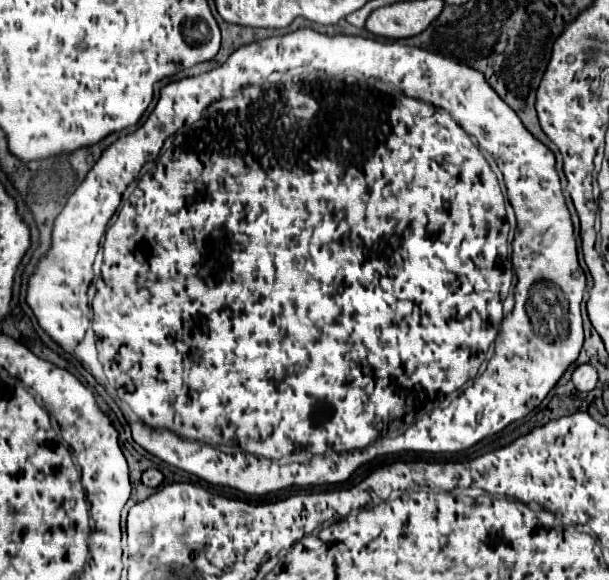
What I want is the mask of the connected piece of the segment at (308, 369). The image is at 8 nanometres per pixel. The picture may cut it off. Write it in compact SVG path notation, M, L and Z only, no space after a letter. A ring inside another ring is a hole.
M298 28L298 30L294 30L294 32L288 32L288 34L284 34L284 36L272 36L272 38L266 38L266 40L260 40L260 42L252 42L252 44L246 44L246 46L240 46L240 48L238 48L238 50L234 50L234 52L232 52L232 54L230 54L230 56L228 56L228 60L226 60L226 62L224 62L224 64L222 64L222 66L218 66L218 68L214 68L214 70L210 70L210 72L204 72L204 74L198 74L198 76L190 76L190 78L184 78L184 80L178 80L178 82L170 82L170 84L166 84L166 86L162 86L162 88L160 88L160 100L158 100L158 104L156 104L156 108L154 108L154 110L152 110L152 114L150 114L150 116L148 116L148 120L146 120L146 122L144 122L144 124L142 124L142 126L138 126L138 128L136 128L136 130L134 130L134 132L132 132L132 134L126 134L126 136L120 136L120 138L118 138L118 140L116 140L116 142L112 142L112 144L110 144L110 146L108 146L108 148L106 148L106 150L104 150L104 152L102 152L102 156L100 156L100 160L98 160L98 162L96 162L96 164L94 164L94 168L92 168L92 170L90 170L90 172L88 172L88 174L86 174L86 178L84 178L84 182L82 182L82 184L80 184L80 186L78 186L78 188L76 188L76 192L74 192L74 194L72 194L72 196L70 196L70 198L68 198L68 204L66 204L66 206L64 206L64 210L62 210L62 212L60 212L60 216L58 216L58 218L56 218L56 222L54 222L54 230L52 230L52 250L50 250L50 252L48 252L48 256L46 256L46 258L44 258L44 260L40 260L40 264L38 264L38 268L36 268L36 274L34 274L34 276L32 276L32 278L30 278L30 282L28 282L28 294L26 294L26 302L28 302L28 304L30 304L30 308L32 308L32 312L34 312L34 316L36 316L36 318L38 318L38 324L40 324L40 326L42 326L42 328L44 328L44 330L46 330L46 332L48 332L48 334L50 334L50 336L52 336L52 340L56 340L56 342L58 342L58 344L60 344L60 346L62 346L62 348L64 348L64 350L66 350L66 352L70 352L70 354L71 354L71 355L73 355L73 356L74 356L74 357L75 357L75 358L76 358L76 360L78 360L78 361L80 361L80 362L81 362L81 363L82 363L82 365L83 365L83 366L84 366L84 368L85 368L85 369L86 369L86 370L88 370L88 371L89 371L89 372L90 372L90 373L91 373L91 374L92 374L92 376L93 376L93 377L94 377L94 378L95 378L95 380L96 380L96 381L97 381L97 382L98 382L98 383L99 383L99 384L100 384L100 385L102 385L102 386L103 386L103 387L104 387L104 382L106 382L106 378L108 378L108 382L110 382L110 384L112 384L112 386L116 386L116 392L118 392L118 398L120 398L120 400L122 400L122 402L126 402L126 404L128 404L128 406L130 406L130 408L132 408L132 410L128 410L128 408L126 408L126 406L122 406L122 404L118 404L118 402L116 402L116 404L117 404L117 405L118 405L118 406L119 406L119 408L120 408L120 409L121 409L121 411L122 411L122 412L123 412L123 415L124 415L124 417L125 417L125 419L126 419L126 421L127 421L127 422L128 422L128 424L129 424L129 426L130 426L130 428L131 428L131 432L132 432L132 438L134 438L134 440L136 440L136 442L138 442L138 444L140 444L140 446L142 446L142 448L144 448L144 450L146 450L146 452L150 452L150 454L154 454L154 456L158 456L158 458L160 458L160 460L164 460L164 462L168 462L168 464L172 464L172 466L176 466L176 468L182 468L182 470L186 470L186 472L190 472L190 474L196 474L196 476L198 476L198 478L202 478L202 480L206 480L206 482L210 482L210 484L218 484L218 486L230 486L230 488L234 488L234 490L240 490L240 492L244 492L244 494L254 494L254 496L262 496L262 494L268 494L268 492L276 492L276 490L282 490L282 489L284 489L284 488L288 488L288 487L291 487L291 486L300 486L300 487L308 487L308 486L320 486L320 484L336 484L336 482L344 482L344 480L348 480L348 478L350 478L350 474L352 474L352 472L354 472L354 470L356 470L356 468L358 468L358 466L362 466L362 464L366 464L366 462L368 462L368 460L372 460L372 458L376 458L376 456L382 456L382 454L396 454L396 452L408 452L408 450L414 450L414 452L434 452L434 454L436 454L436 452L462 452L462 450L468 450L468 448L470 448L470 446L474 446L474 444L476 444L476 442L480 442L480 440L482 440L482 438L486 438L486 436L492 436L492 434L496 434L496 432L500 432L500 430L502 430L502 428L506 428L506 426L508 426L508 424L510 424L510 422L514 422L514 420L520 420L520 418L524 418L524 416L526 416L526 414L528 414L528 412L530 412L530 410L534 410L534 408L536 408L536 406L538 406L538 404L540 404L540 402L542 402L542 400L544 400L544 398L546 398L546 394L548 394L548 392L550 392L550 388L552 388L552 386L554 386L554 384L556 384L556 382L558 382L558 380L560 380L560 376L562 376L562 374L564 374L564 372L566 372L566 368L568 368L568 366L570 366L570 364L572 364L572 362L574 362L574 360L576 360L576 358L578 358L578 354L580 354L580 348L582 348L582 342L584 342L584 332L582 332L582 316L580 316L580 302L582 302L582 294L584 294L584 288L586 288L586 276L584 276L584 270L582 270L582 268L580 268L580 264L578 264L578 252L576 252L576 236L574 236L574 222L572 222L572 218L570 218L570 212L568 212L568 208L566 208L566 200L564 200L564 194L562 194L562 186L560 186L560 178L558 178L558 172L556 172L556 162L554 162L554 154L552 154L552 152L550 152L550 150L548 150L548 148L546 148L546 146L544 146L544 144L542 144L542 142L540 142L540 140L536 140L536 138L534 138L534 136L532 136L532 134L528 134L528 130L524 130L524 124L522 124L522 122L520 122L520 118L518 118L518 116L516 116L516 114L514 114L514 112L512 112L512 108L510 108L510 106L508 106L508 104L504 104L504 102L502 102L502 100L500 100L500 98L498 98L498 94L496 94L496 92L494 92L494 88L492 88L492 86L490 86L490 84L488 84L488 82L486 82L486 78L484 78L484 74L482 74L482 72L478 72L478 70L474 70L474 68L470 68L470 66L466 66L466 64L460 64L460 62L454 62L454 60L448 60L448 58L444 58L444 56L440 56L440 54L432 54L432 52L426 52L426 50L422 50L422 48L416 48L416 46L402 46L402 44L396 44L396 42L394 42L394 44L388 44L388 42L378 42L378 40L372 40L372 38L364 38L364 36L348 36L348 34L336 34L336 36L328 36L328 34L320 34L320 32L316 32L316 30L312 30L312 28ZM178 130L210 130L210 132L178 132ZM240 146L256 146L256 148L258 148L258 150L264 150L264 154L244 154L244 158L236 158L236 150L240 150ZM501 172L502 172L502 176L504 176L504 186L505 186L505 189L506 189L506 190L507 190L507 191L505 191L505 193L503 193L503 191L502 191L502 190L505 190L505 189L504 189L504 188L503 188L503 189L502 189L502 187L501 187L501 184L500 184L500 183L499 183L499 181L498 181L498 176L499 176L499 175L501 175ZM134 180L138 180L138 182L136 182L136 188L134 188L134 192L132 192L132 194L130 194L130 198L128 198L128 202L126 202L126 208L122 208L122 210L120 210L120 212L118 212L118 216L116 216L116 222L114 222L114 224L112 224L112 226L110 226L110 228L108 228L108 232L106 232L106 226L108 226L108 222L109 222L109 221L110 221L110 220L111 220L111 218L112 218L112 217L113 217L113 216L114 216L114 215L115 215L115 214L116 214L116 213L117 213L117 211L118 211L118 209L119 209L119 206L120 206L120 200L122 200L122 194L124 194L124 190L126 190L126 186L128 186L128 184L130 184L130 182L134 182ZM506 204L510 204L510 205L511 205L511 207L512 207L512 209L513 209L513 212L514 212L514 214L515 214L515 217L506 217L506 216L507 216L507 215L508 215L508 211L507 211L507 210L506 210L506 209L507 209L507 208L506 208ZM508 218L509 218L509 219L513 219L513 220L515 220L515 221L514 221L514 222L512 222L512 223L513 223L513 227L512 227L512 224L511 224L511 225L510 225L510 224L509 224L509 222L508 222ZM105 232L106 232L106 240L104 240L104 264L102 264L102 276L100 276L100 282L98 282L98 284L96 284L96 288L98 288L98 290L96 290L96 291L95 291L95 292L96 292L96 296L94 296L94 297L93 297L93 298L94 298L94 300L93 300L93 299L92 299L92 300L91 300L91 299L90 299L90 298L89 298L89 297L88 297L88 296L86 296L86 290L88 290L88 292L92 292L92 289L91 289L91 287L92 287L92 286L91 286L91 285L92 285L92 276L94 276L94 274L92 274L92 264L94 264L94 256L96 256L96 254L97 254L97 252L98 252L98 250L99 250L99 248L100 248L100 246L101 246L101 243L102 243L102 238L103 238L103 237L104 237L104 235L105 235ZM513 279L518 279L518 284L516 284L516 285L515 285L515 286L514 286L514 287L516 287L516 290L514 290L514 296L516 296L516 306L514 306L514 310L512 310L512 312L510 312L510 314L508 314L508 316L504 316L504 320L502 320L502 302L504 302L504 298L506 298L506 297L507 297L507 296L508 296L508 294L509 294L509 292L510 292L510 290L511 290L511 288L512 288L512 287L513 287L513 286L512 286L512 280L513 280ZM558 300L564 300L564 308L554 308L554 306L558 306ZM526 306L536 306L536 318L530 318L530 316L528 316L528 314L526 314ZM492 342L494 342L494 353L493 353L493 356L492 356L492 357L491 357L491 358L492 358L492 360L490 360L490 362L488 362L488 365L487 365L487 368L486 368L486 370L485 370L485 371L484 371L484 372L483 372L483 374L481 374L481 375L480 375L480 376L478 376L478 370L480 370L480 366L482 366L482 362L484 362L484 358L486 358L486 352L488 352L488 348L490 348L490 344L492 344ZM468 380L472 380L472 382L473 382L473 383L472 383L472 384L471 384L471 385L470 385L470 386L468 386L468 388L466 388L466 390L464 390L464 392L462 392L462 394L458 394L458 396L456 396L456 398L454 398L454 396L452 396L452 398L450 398L450 394L452 394L452 392L456 392L456 390L460 390L460 388L462 388L462 386L464 386L464 384L466 384L466 382L468 382ZM220 446L234 446L234 448L238 448L238 450L240 450L240 454L238 454L238 452L232 452L232 454L228 454L228 452L224 452L224 450L222 450L222 448L220 448Z

